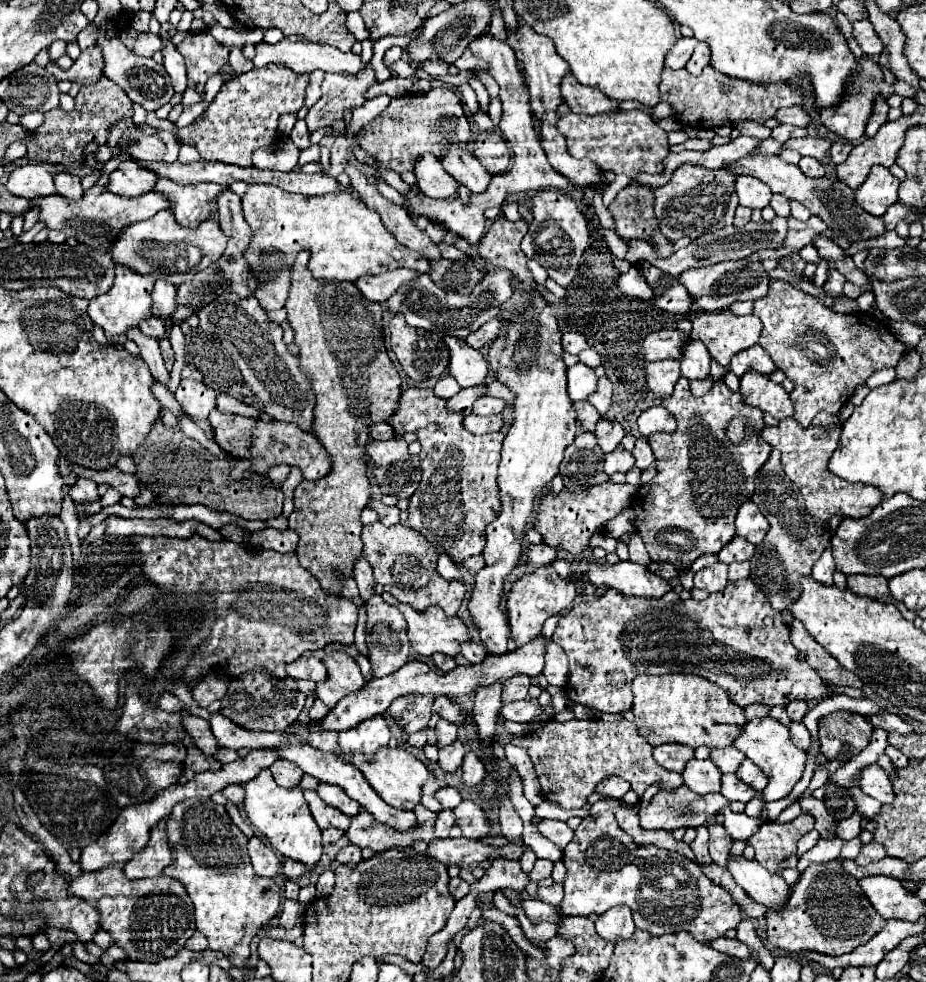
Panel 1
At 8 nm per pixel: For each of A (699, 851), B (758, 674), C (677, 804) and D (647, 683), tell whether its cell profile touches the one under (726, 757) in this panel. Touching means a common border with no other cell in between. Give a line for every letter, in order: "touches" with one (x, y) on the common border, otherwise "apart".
A: apart
B: apart
C: apart
D: touches (721, 746)

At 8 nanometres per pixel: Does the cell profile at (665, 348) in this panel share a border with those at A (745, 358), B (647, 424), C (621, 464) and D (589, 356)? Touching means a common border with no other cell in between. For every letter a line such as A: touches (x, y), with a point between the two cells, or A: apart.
A: apart
B: apart
C: apart
D: apart

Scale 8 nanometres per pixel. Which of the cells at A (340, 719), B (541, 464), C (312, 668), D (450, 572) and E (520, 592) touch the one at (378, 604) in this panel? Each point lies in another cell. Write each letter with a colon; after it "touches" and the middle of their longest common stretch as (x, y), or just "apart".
A: touches (391, 672)
B: apart
C: apart
D: apart
E: apart

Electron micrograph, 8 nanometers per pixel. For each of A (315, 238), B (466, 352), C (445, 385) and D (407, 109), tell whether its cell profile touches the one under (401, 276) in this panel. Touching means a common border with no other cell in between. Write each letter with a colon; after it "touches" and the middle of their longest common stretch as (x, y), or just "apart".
A: touches (366, 275)
B: apart
C: apart
D: apart

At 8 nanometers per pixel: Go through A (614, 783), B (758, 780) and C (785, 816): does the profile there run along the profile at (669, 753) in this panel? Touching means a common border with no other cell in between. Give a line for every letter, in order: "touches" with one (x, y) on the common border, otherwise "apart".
A: apart
B: apart
C: apart

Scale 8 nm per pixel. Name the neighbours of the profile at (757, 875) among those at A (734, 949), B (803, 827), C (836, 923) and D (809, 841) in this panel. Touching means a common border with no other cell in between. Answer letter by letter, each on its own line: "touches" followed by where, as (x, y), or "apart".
A: apart
B: touches (766, 868)
C: touches (784, 907)
D: apart

